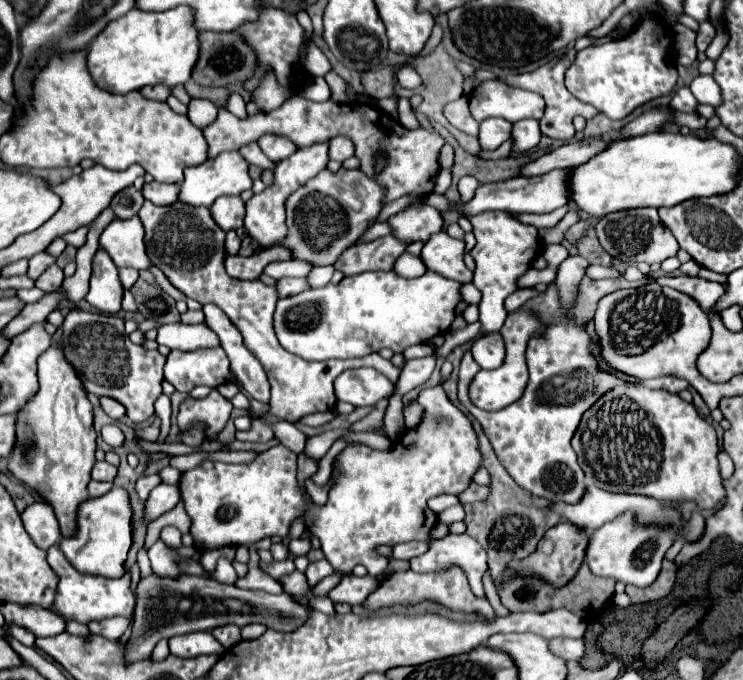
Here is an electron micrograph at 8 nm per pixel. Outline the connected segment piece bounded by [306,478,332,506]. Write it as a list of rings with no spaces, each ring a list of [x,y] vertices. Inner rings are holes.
[[[330,478],[330,482],[328,482],[324,488],[320,488],[320,486],[316,486],[316,484],[306,484],[310,498],[312,498],[314,504],[318,506],[326,503],[326,494],[328,494],[328,488],[330,488],[330,486],[332,486],[332,478]]]

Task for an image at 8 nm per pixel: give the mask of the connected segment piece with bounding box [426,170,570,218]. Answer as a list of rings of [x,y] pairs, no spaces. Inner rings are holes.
[[[552,170],[550,174],[542,174],[542,176],[532,176],[532,178],[510,178],[504,182],[492,182],[492,184],[480,184],[474,192],[474,198],[470,202],[450,202],[444,194],[430,194],[426,198],[426,202],[436,208],[438,212],[458,212],[460,216],[472,218],[480,212],[490,212],[490,210],[504,210],[504,212],[512,212],[512,214],[546,214],[552,212],[556,208],[562,208],[564,204],[568,204],[568,172],[570,170]]]

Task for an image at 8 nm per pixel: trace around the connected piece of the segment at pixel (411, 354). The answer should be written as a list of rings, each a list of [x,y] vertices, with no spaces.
[[[418,344],[418,346],[410,346],[404,350],[404,358],[410,360],[410,358],[422,358],[422,356],[430,356],[432,354],[432,348],[428,344]]]

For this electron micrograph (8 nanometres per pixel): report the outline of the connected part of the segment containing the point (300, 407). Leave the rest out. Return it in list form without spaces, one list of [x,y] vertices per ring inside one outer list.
[[[144,202],[144,206],[138,212],[138,218],[142,220],[142,226],[146,230],[146,250],[156,268],[160,268],[172,286],[176,286],[182,294],[188,298],[198,300],[200,304],[216,304],[220,306],[226,316],[232,320],[232,324],[240,330],[244,338],[244,346],[260,360],[260,364],[266,370],[266,376],[272,386],[272,398],[270,398],[270,412],[264,420],[254,420],[250,432],[236,432],[236,440],[242,442],[268,442],[273,439],[273,430],[270,430],[270,422],[274,418],[282,418],[288,422],[298,422],[300,418],[314,414],[314,412],[326,412],[332,410],[336,404],[332,382],[338,374],[342,374],[348,368],[360,368],[370,366],[384,374],[388,380],[396,382],[400,370],[392,366],[390,360],[384,360],[380,354],[368,354],[364,358],[352,358],[352,360],[324,360],[324,362],[308,362],[278,342],[272,326],[272,312],[276,306],[276,288],[262,284],[260,280],[238,280],[230,278],[224,260],[224,232],[216,226],[216,222],[210,216],[208,208],[194,208],[182,202],[174,202],[170,206],[154,206],[152,202]]]

